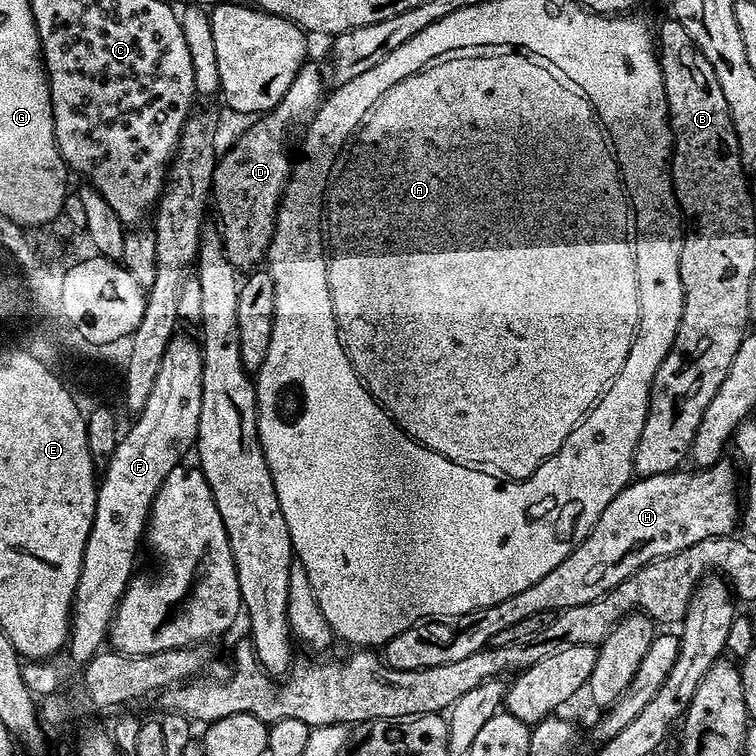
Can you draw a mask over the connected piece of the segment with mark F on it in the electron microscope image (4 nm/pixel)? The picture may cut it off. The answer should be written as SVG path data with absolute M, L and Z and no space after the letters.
M176 334L172 340L169 341L166 346L164 353L162 354L162 364L158 366L158 378L154 378L154 390L150 390L150 398L146 398L146 406L142 406L142 410L135 417L136 420L132 424L132 429L125 431L121 435L120 441L116 444L114 454L110 458L110 462L103 468L102 475L98 480L98 487L96 489L96 509L94 510L94 522L90 526L90 534L86 538L86 550L84 551L84 557L82 558L82 570L78 574L78 586L74 590L74 598L72 599L72 618L70 621L70 631L68 633L68 642L66 650L61 651L59 654L47 659L47 660L28 660L27 662L21 663L20 673L22 678L26 682L26 686L31 690L33 696L37 698L43 698L45 696L54 696L61 691L60 687L71 678L72 675L77 675L78 670L83 669L84 665L96 655L97 652L101 651L105 647L106 641L108 640L108 628L112 624L112 616L116 612L116 608L120 605L120 600L124 596L124 592L128 589L128 581L132 579L134 575L134 569L132 569L132 559L136 556L136 551L139 550L140 544L142 548L142 541L146 536L146 525L148 517L152 515L152 503L154 498L158 494L158 490L162 486L162 482L166 482L166 478L170 474L170 470L174 470L181 463L180 460L196 443L196 435L198 434L198 418L200 417L200 411L202 410L202 354L200 353L200 345L195 339L192 340L188 336L182 336L182 334Z

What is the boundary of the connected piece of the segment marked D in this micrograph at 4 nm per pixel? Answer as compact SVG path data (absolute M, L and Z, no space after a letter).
M305 63L294 82L290 82L290 90L286 90L282 102L271 112L253 119L253 124L237 138L236 145L217 159L210 200L220 219L218 227L224 240L224 252L237 270L251 269L265 259L276 229L280 197L294 167L293 157L288 157L288 131L296 123L307 125L316 115L326 95L324 80L326 84L325 73L324 76L320 73L318 65Z

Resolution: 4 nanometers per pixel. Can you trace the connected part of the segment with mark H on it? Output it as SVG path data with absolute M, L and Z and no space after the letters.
M722 458L717 464L691 470L692 472L677 470L633 479L613 498L610 506L602 510L598 522L594 522L590 534L586 534L583 542L577 544L569 556L562 558L562 562L558 562L558 566L554 566L554 570L550 570L546 578L538 578L534 586L526 586L526 590L521 590L520 593L505 598L494 606L470 610L466 614L427 616L424 620L414 622L409 628L402 630L402 634L394 634L394 638L390 638L382 646L384 661L400 670L446 666L446 662L462 662L462 658L467 658L470 654L482 650L489 642L503 637L500 635L507 628L515 629L516 624L522 622L522 618L530 618L543 612L555 614L561 608L582 606L606 594L606 590L618 586L618 582L630 578L630 574L637 572L643 564L663 556L678 554L686 550L686 546L694 546L694 542L702 542L711 536L733 535L742 520L742 508L738 503L738 496L736 500L737 465L733 464L728 461L728 458Z

